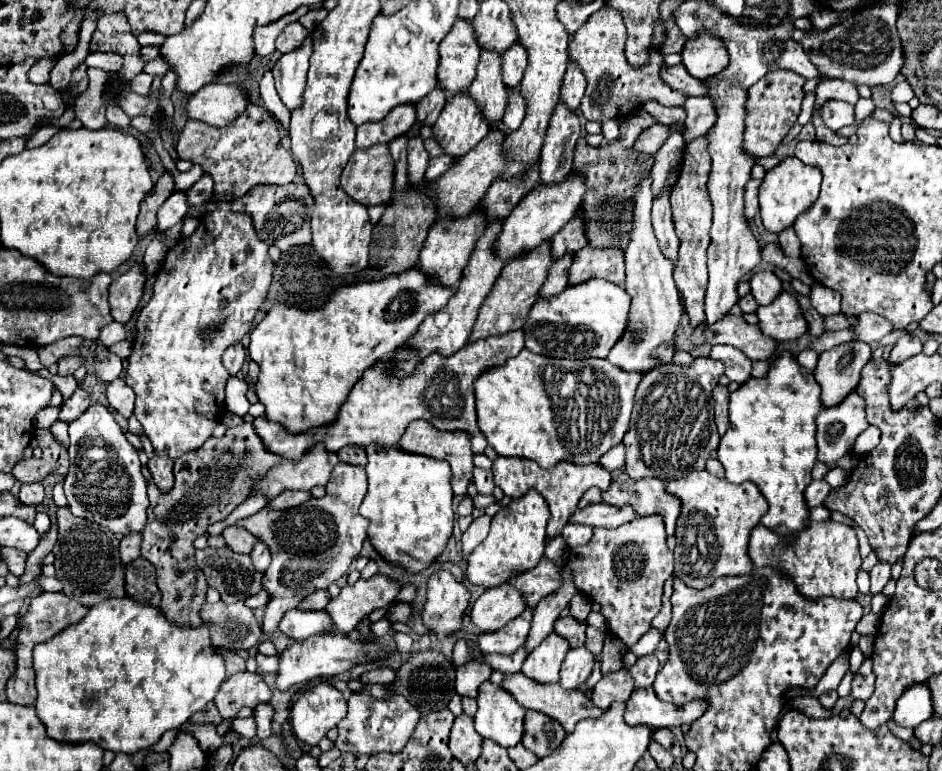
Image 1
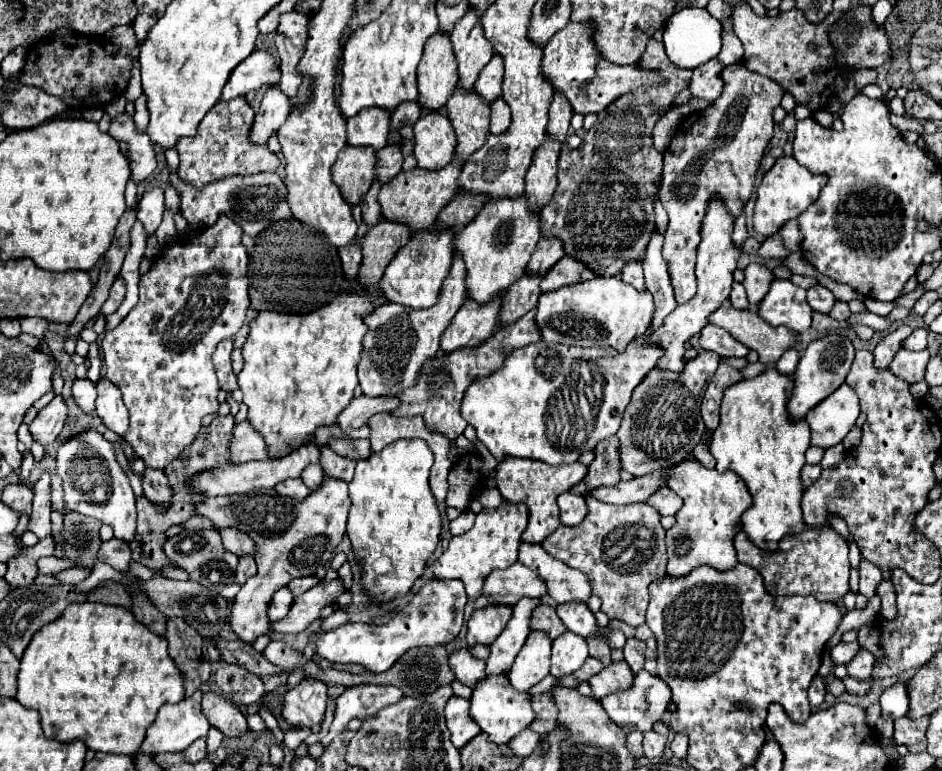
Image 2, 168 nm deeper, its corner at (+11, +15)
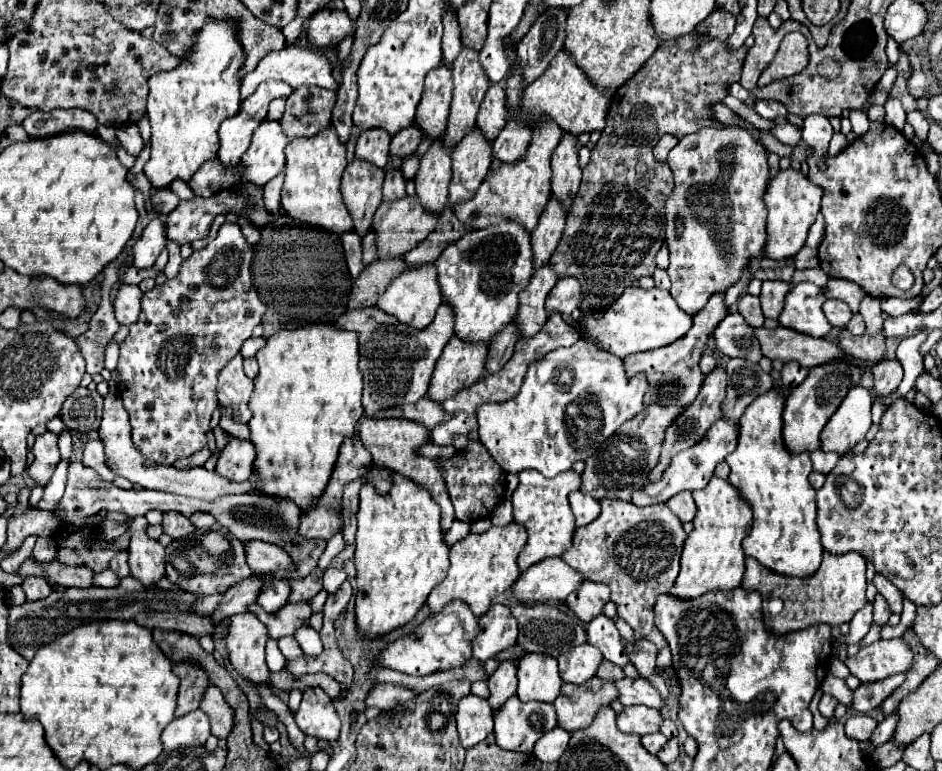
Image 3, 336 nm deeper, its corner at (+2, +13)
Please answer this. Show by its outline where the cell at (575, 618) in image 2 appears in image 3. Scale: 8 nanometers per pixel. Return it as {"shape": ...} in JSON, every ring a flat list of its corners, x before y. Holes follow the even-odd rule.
{"shape":[[598,615,596,619,592,619,588,623,588,643,592,643,594,647,598,647,604,655,604,659,624,667,628,663,628,653,620,643,620,633,614,625,612,619]]}

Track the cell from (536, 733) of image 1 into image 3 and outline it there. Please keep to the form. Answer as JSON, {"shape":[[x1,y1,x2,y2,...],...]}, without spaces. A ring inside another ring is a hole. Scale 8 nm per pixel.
{"shape":[[596,677,584,683,584,687,572,687,570,683,564,683,562,693,552,705,556,707,560,727,572,733,586,729,588,723,594,721,598,709,610,705,614,699,618,699,616,685,612,681,602,681]]}

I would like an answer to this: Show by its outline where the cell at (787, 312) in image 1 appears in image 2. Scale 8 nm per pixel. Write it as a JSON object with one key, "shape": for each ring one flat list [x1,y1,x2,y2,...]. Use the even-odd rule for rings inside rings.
{"shape":[[775,279,769,293,759,303,759,317,773,327,787,327,801,333,811,327,813,309,805,301,805,289,787,279]]}

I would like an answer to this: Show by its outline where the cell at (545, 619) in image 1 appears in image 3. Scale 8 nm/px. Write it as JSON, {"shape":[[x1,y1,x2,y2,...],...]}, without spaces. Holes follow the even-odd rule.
{"shape":[[504,661,500,667,490,675,488,687,490,687,490,707,492,711,498,711,512,695,516,695,516,663,518,661]]}

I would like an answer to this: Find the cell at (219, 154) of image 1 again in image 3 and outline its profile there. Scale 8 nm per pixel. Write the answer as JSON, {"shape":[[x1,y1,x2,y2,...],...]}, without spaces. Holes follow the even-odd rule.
{"shape":[[218,159,204,163,200,171,190,179,190,187,198,197,212,197,222,185,234,185,240,179,240,165,232,171,226,171]]}

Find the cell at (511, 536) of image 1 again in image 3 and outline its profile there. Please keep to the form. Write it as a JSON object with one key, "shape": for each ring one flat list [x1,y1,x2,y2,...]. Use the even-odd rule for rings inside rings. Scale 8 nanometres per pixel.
{"shape":[[510,523,506,527,490,527,482,535,470,533,466,539,452,545,448,575,440,585,432,589,428,597,430,615,440,613,452,601,462,601,476,617,482,617,490,609,492,599,498,593,504,593,518,579,520,571,516,567,516,559,526,543,526,535,528,533,524,531,524,527]]}

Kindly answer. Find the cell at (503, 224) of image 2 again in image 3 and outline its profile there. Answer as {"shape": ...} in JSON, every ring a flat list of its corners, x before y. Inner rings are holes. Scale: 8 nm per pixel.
{"shape":[[514,221,470,231,434,261,444,303,454,311,454,335,468,343,490,343,518,311,518,295,534,273,530,235]]}

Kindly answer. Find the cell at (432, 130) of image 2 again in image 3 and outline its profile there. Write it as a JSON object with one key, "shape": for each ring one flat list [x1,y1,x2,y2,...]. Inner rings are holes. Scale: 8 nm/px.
{"shape":[[442,139,434,141,428,153,420,159,420,169,416,173,416,195,420,203,430,213,440,213,448,203,448,183,450,183,450,151,442,145]]}

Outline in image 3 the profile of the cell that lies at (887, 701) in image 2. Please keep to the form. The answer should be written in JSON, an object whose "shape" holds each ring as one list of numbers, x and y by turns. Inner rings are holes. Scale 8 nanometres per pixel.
{"shape":[[896,713,890,715,888,719,884,719,884,721,874,729,874,733,872,733,872,737,870,737,872,747,878,747,878,745,890,741,892,735,894,735,894,727,896,727,896,723,898,723,898,715,896,715]]}

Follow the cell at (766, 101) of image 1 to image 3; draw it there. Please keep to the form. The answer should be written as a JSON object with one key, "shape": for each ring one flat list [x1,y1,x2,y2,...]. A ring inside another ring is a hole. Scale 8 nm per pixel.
{"shape":[[728,125,728,127,704,127,696,133,690,133,690,135,684,135,678,145,668,153,668,167,672,169,674,173,674,191,672,195,668,195,666,199,666,207,664,207,664,219,666,219,666,245,668,245,668,251,670,251,670,265,668,265,668,275,670,275,670,281,672,281,672,297,680,303,680,307,684,311,688,311,690,315,696,315,704,303,708,303,708,299,714,295,714,293,724,293,728,291,732,285,736,285,742,277,742,269,748,267,748,263,758,257,766,245,766,207,764,207,764,193,766,193,766,185,768,185,768,179,770,179,770,171,768,171,768,153,766,149,742,127,734,127,734,125],[676,215,682,215,684,219,684,235,678,237,674,235,674,217]]}

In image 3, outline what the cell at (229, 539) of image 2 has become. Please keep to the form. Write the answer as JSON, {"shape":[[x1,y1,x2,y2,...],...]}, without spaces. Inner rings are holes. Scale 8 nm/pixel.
{"shape":[[248,541,246,543,246,561,254,573,274,573,274,571,294,571,294,563,290,555,278,545,270,545,264,541]]}

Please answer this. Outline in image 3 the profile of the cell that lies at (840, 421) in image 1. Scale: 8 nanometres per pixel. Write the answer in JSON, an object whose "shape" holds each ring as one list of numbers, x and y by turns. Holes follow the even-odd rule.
{"shape":[[852,387,848,391,848,395,844,397,840,409,832,415,832,419,826,423,826,427,822,431,822,451,834,451,838,455,844,455,852,447,856,447,866,437,866,433,868,433,868,429,872,425,870,407,872,407,872,397,870,397,868,389]]}

